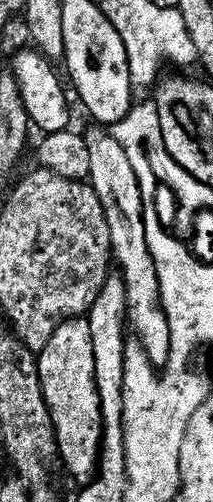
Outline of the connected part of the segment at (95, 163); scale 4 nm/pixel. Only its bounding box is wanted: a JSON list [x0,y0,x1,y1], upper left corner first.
[87,133,171,368]

